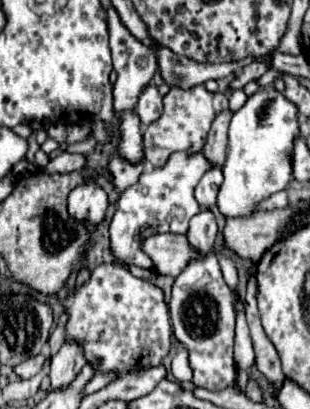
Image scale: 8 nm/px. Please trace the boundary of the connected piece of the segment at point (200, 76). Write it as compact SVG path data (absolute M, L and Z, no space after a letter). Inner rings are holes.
M162 48L156 50L160 74L166 80L168 86L180 86L180 88L192 88L196 84L202 84L210 78L218 80L228 74L238 74L246 64L250 64L254 58L244 58L242 62L228 62L228 64L198 64L190 58L176 56L172 50Z

